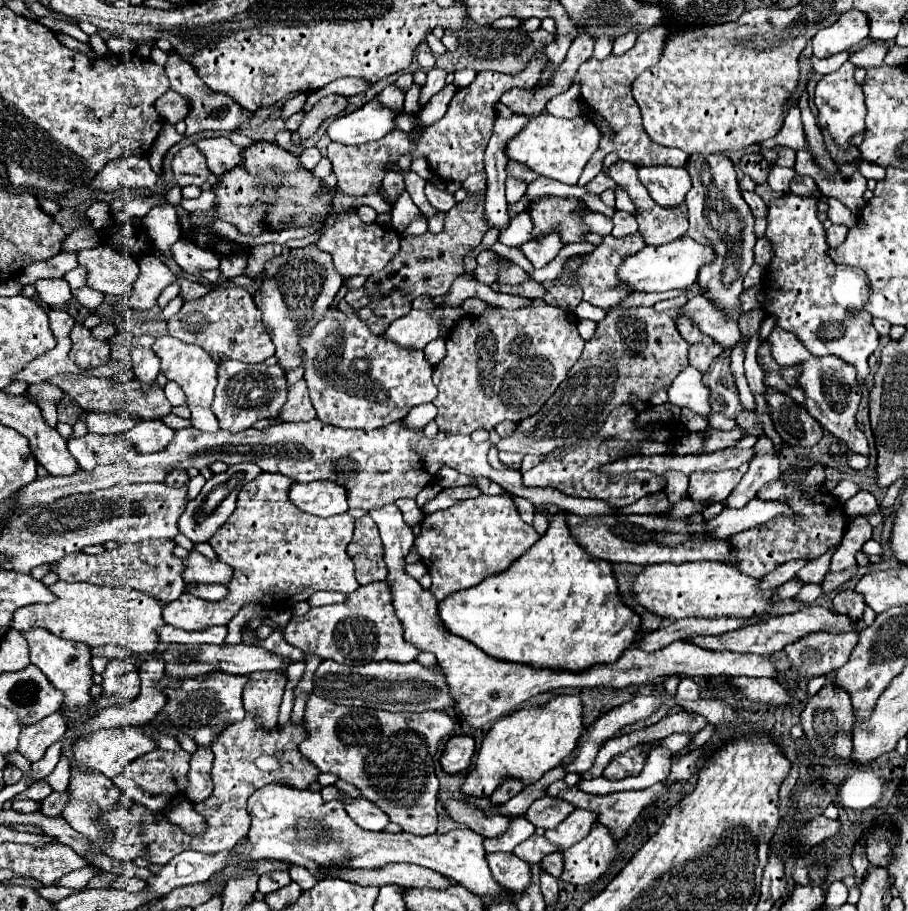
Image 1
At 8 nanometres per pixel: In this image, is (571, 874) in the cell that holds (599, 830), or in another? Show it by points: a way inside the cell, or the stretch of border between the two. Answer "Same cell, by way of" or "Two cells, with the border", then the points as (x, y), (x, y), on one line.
Same cell, by way of (605, 847), (600, 870)

